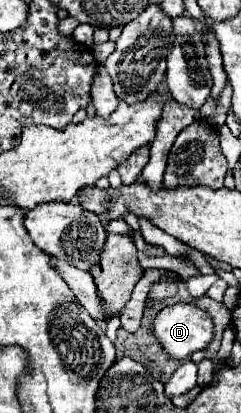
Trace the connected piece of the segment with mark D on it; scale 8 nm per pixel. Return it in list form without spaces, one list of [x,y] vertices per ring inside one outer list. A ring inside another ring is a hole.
[[[179,302],[155,314],[153,334],[171,358],[185,360],[193,352],[209,346],[213,338],[213,320],[205,310]]]

